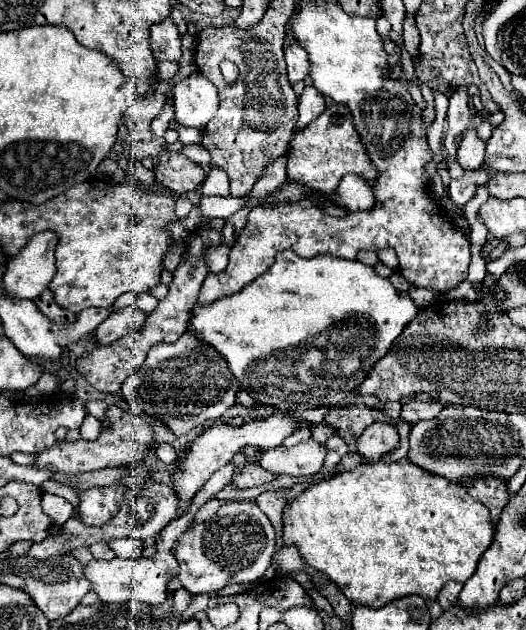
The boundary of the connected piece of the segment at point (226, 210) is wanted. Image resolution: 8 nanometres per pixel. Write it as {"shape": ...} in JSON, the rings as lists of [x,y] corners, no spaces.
{"shape":[[[212,196],[212,198],[202,198],[200,202],[200,212],[208,218],[230,218],[236,210],[242,208],[242,198],[234,196]]]}

